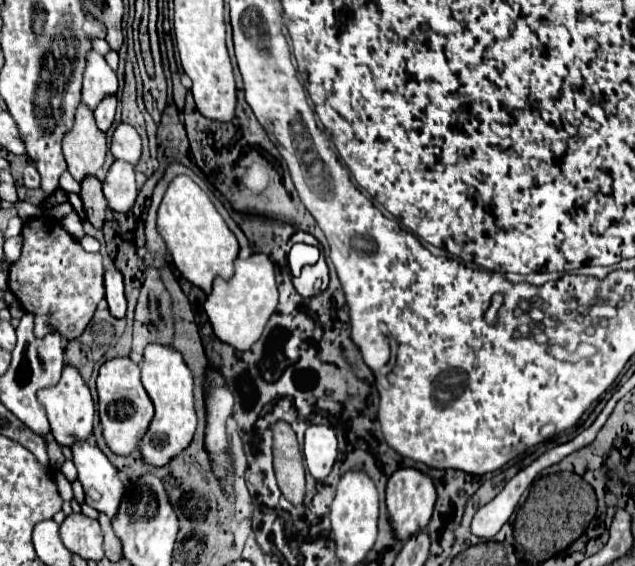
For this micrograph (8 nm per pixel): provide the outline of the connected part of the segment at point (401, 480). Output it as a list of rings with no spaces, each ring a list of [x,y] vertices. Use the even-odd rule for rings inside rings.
[[[398,468],[390,480],[388,480],[388,488],[386,488],[386,506],[388,506],[388,514],[392,520],[392,528],[396,538],[408,538],[412,536],[412,532],[426,528],[434,504],[436,504],[438,492],[436,486],[432,482],[432,478],[416,468]]]

